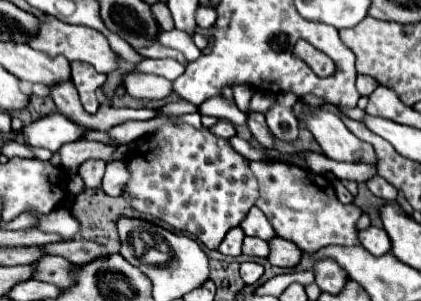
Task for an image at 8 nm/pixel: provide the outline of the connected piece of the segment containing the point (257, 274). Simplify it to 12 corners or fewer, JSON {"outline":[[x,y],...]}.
{"outline":[[257,262],[241,264],[245,284],[255,284],[263,276]]}

